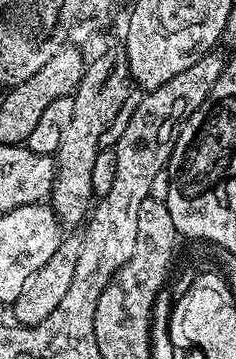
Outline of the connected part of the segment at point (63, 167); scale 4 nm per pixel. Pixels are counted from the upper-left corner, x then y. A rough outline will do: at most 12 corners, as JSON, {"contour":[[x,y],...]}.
{"contour":[[116,43],[89,60],[54,154],[52,210],[85,224],[100,136],[134,90]]}

